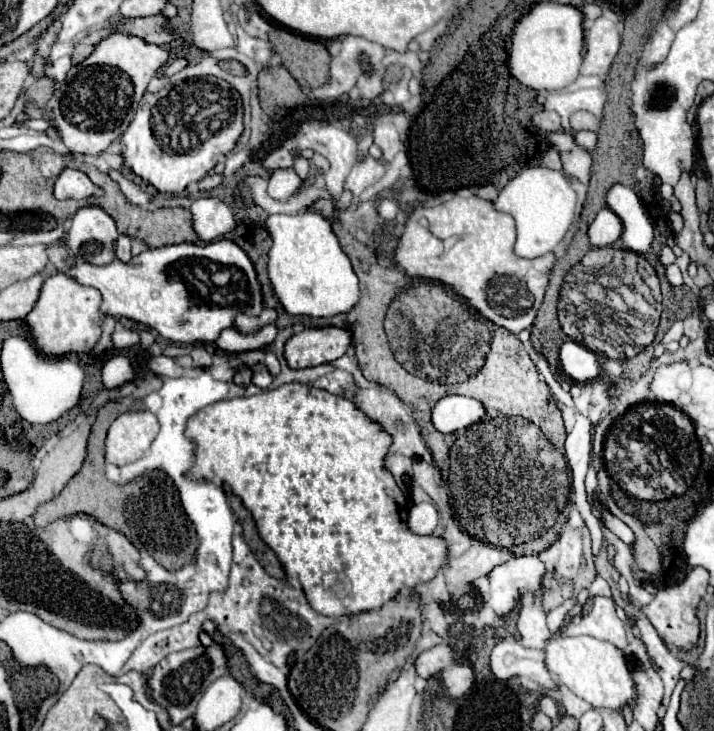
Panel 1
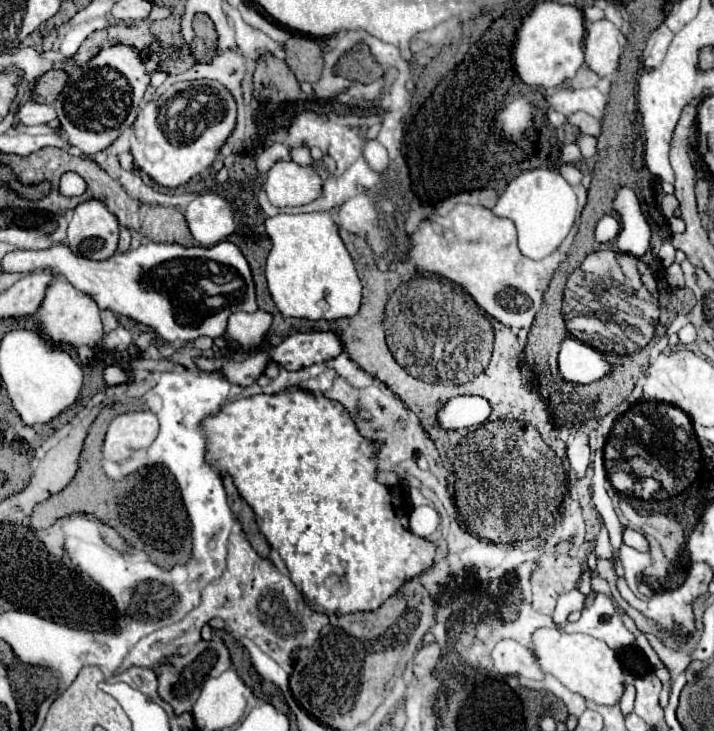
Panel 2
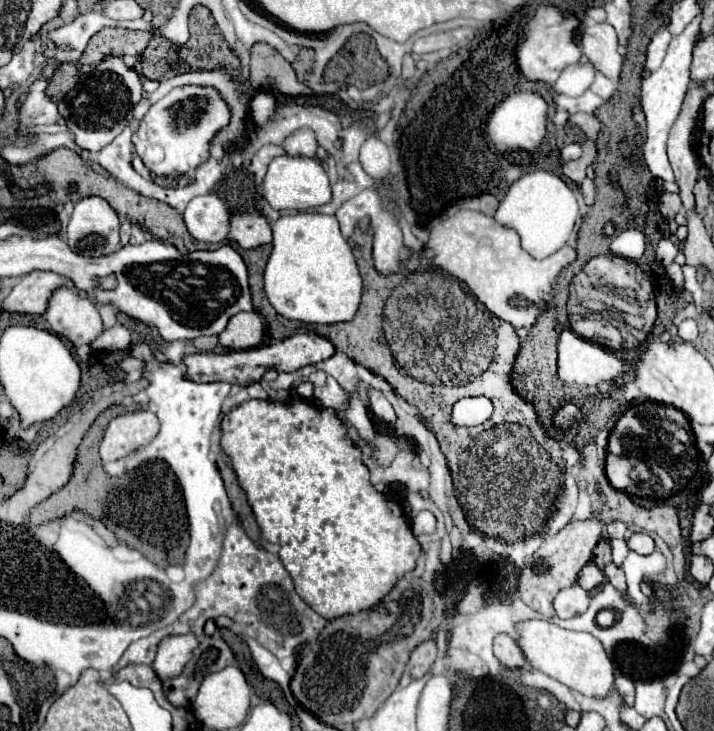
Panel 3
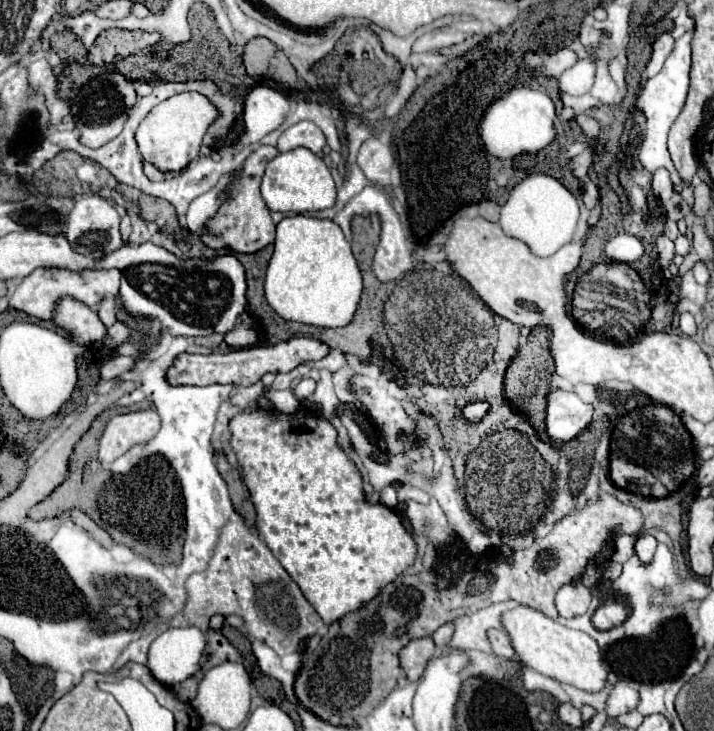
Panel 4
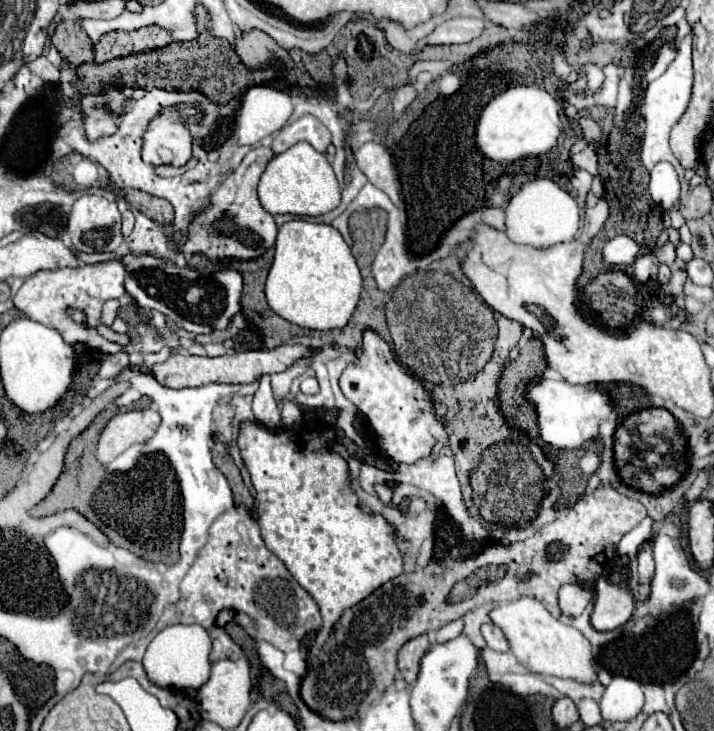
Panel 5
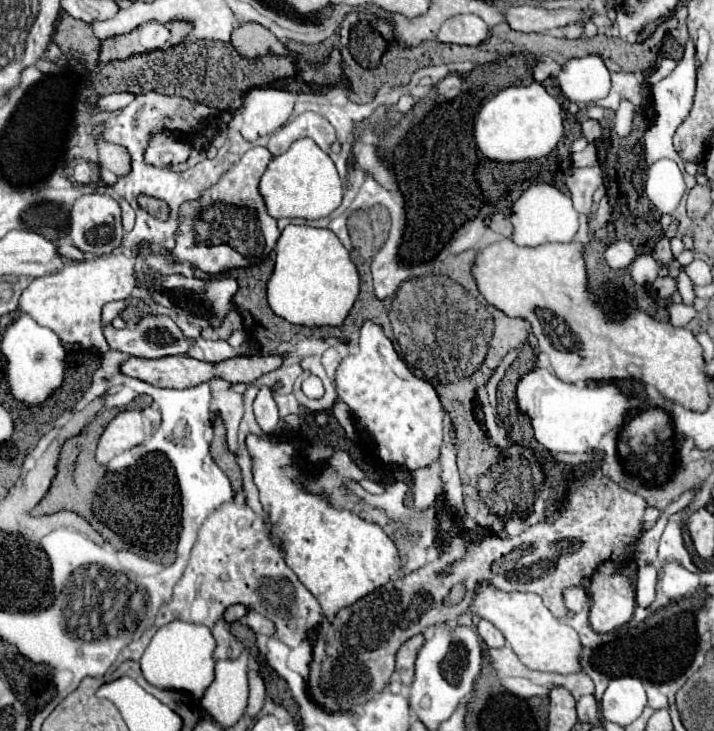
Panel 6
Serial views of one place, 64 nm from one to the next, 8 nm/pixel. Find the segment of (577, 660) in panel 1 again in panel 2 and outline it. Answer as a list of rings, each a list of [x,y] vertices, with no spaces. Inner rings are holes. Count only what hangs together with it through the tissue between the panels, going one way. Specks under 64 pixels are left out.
[[[538,628],[532,634],[532,652],[538,658],[544,674],[552,674],[566,688],[584,696],[586,700],[610,706],[618,702],[624,692],[624,670],[616,658],[616,652],[594,636],[566,634],[558,628]]]

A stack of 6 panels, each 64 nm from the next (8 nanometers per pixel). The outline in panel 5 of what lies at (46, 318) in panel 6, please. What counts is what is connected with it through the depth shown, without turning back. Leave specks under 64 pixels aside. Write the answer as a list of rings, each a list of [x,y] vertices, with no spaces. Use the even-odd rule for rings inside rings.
[[[106,260],[98,264],[82,264],[76,268],[58,268],[58,270],[48,270],[48,272],[38,272],[30,276],[24,286],[18,290],[14,296],[14,306],[24,312],[28,318],[34,322],[40,322],[44,326],[50,326],[62,334],[62,338],[68,344],[86,344],[92,350],[104,352],[104,354],[114,354],[120,352],[122,348],[114,342],[108,342],[102,338],[96,330],[100,324],[100,312],[102,304],[110,298],[122,298],[126,294],[124,288],[124,278],[126,278],[126,268],[122,266],[122,260]],[[68,310],[80,310],[84,312],[84,324],[78,324],[72,320]]]

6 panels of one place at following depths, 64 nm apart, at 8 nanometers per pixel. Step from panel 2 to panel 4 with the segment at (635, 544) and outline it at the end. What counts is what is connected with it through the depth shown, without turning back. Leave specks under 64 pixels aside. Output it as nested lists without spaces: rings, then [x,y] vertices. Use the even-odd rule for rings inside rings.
[[[644,534],[638,538],[636,542],[636,556],[640,558],[640,562],[644,566],[648,566],[652,562],[652,556],[654,556],[654,550],[656,550],[656,538],[650,536],[650,534]]]

